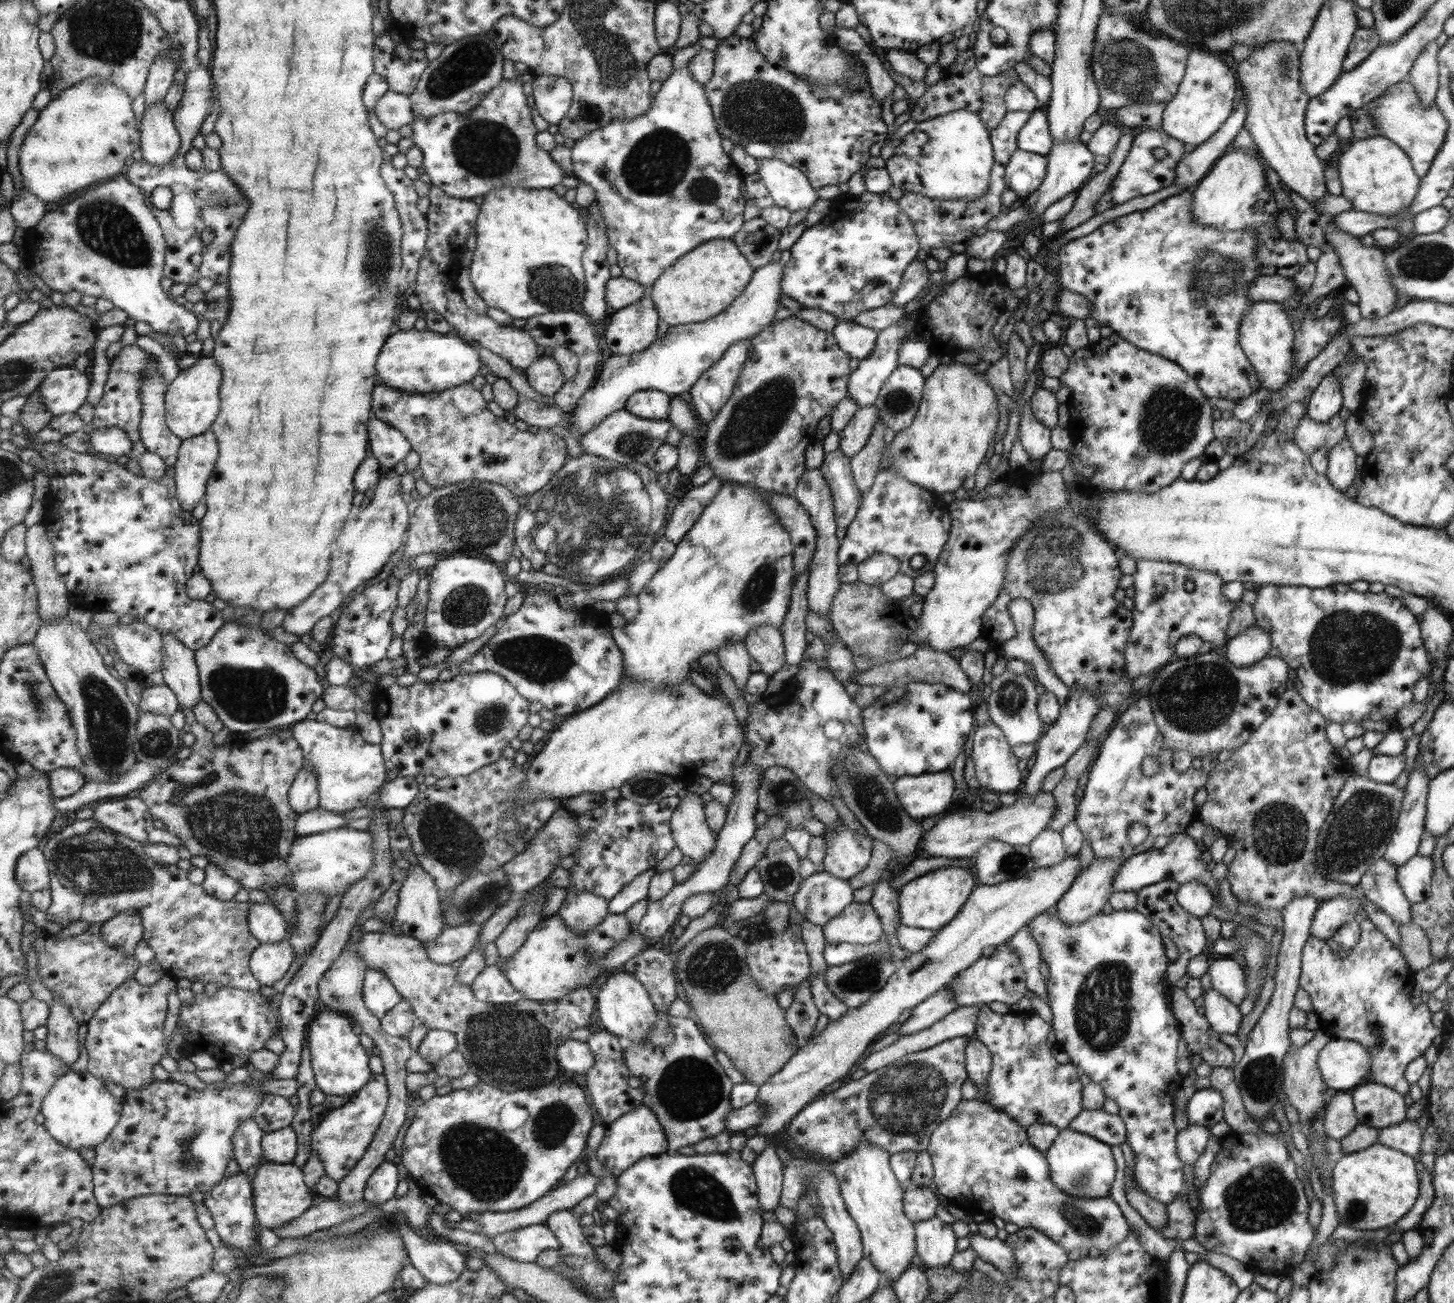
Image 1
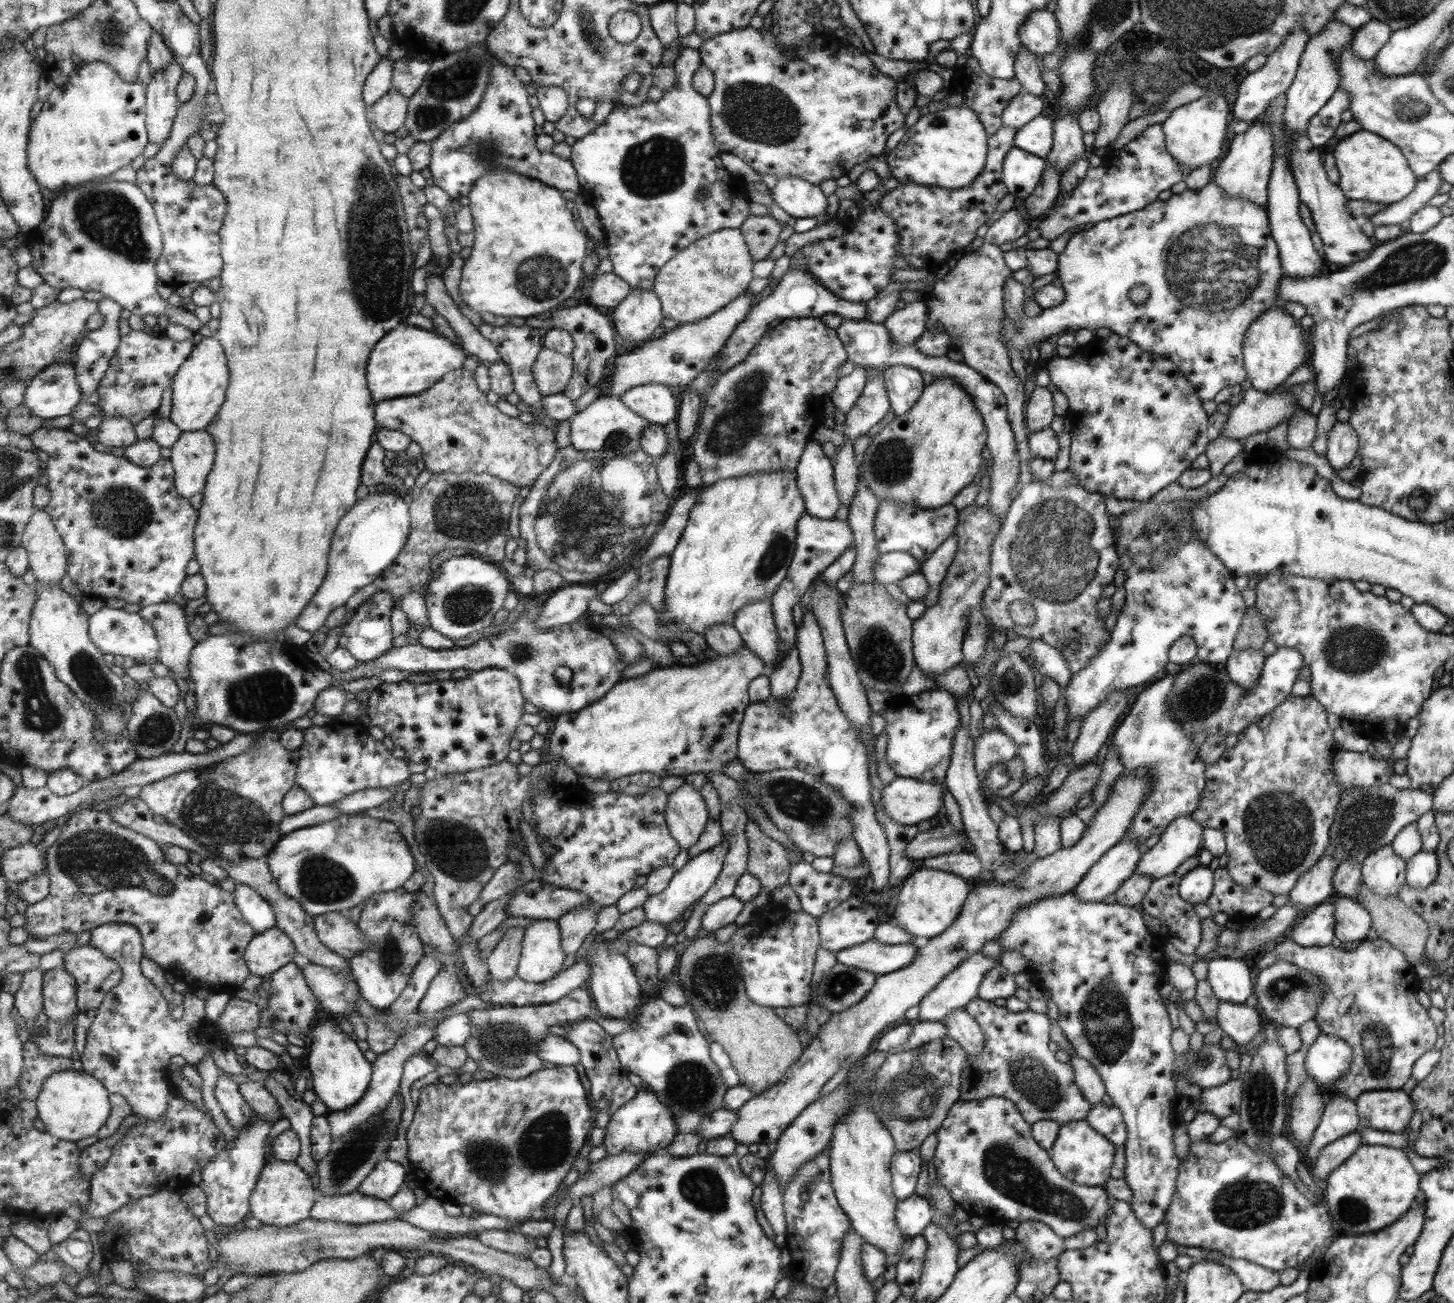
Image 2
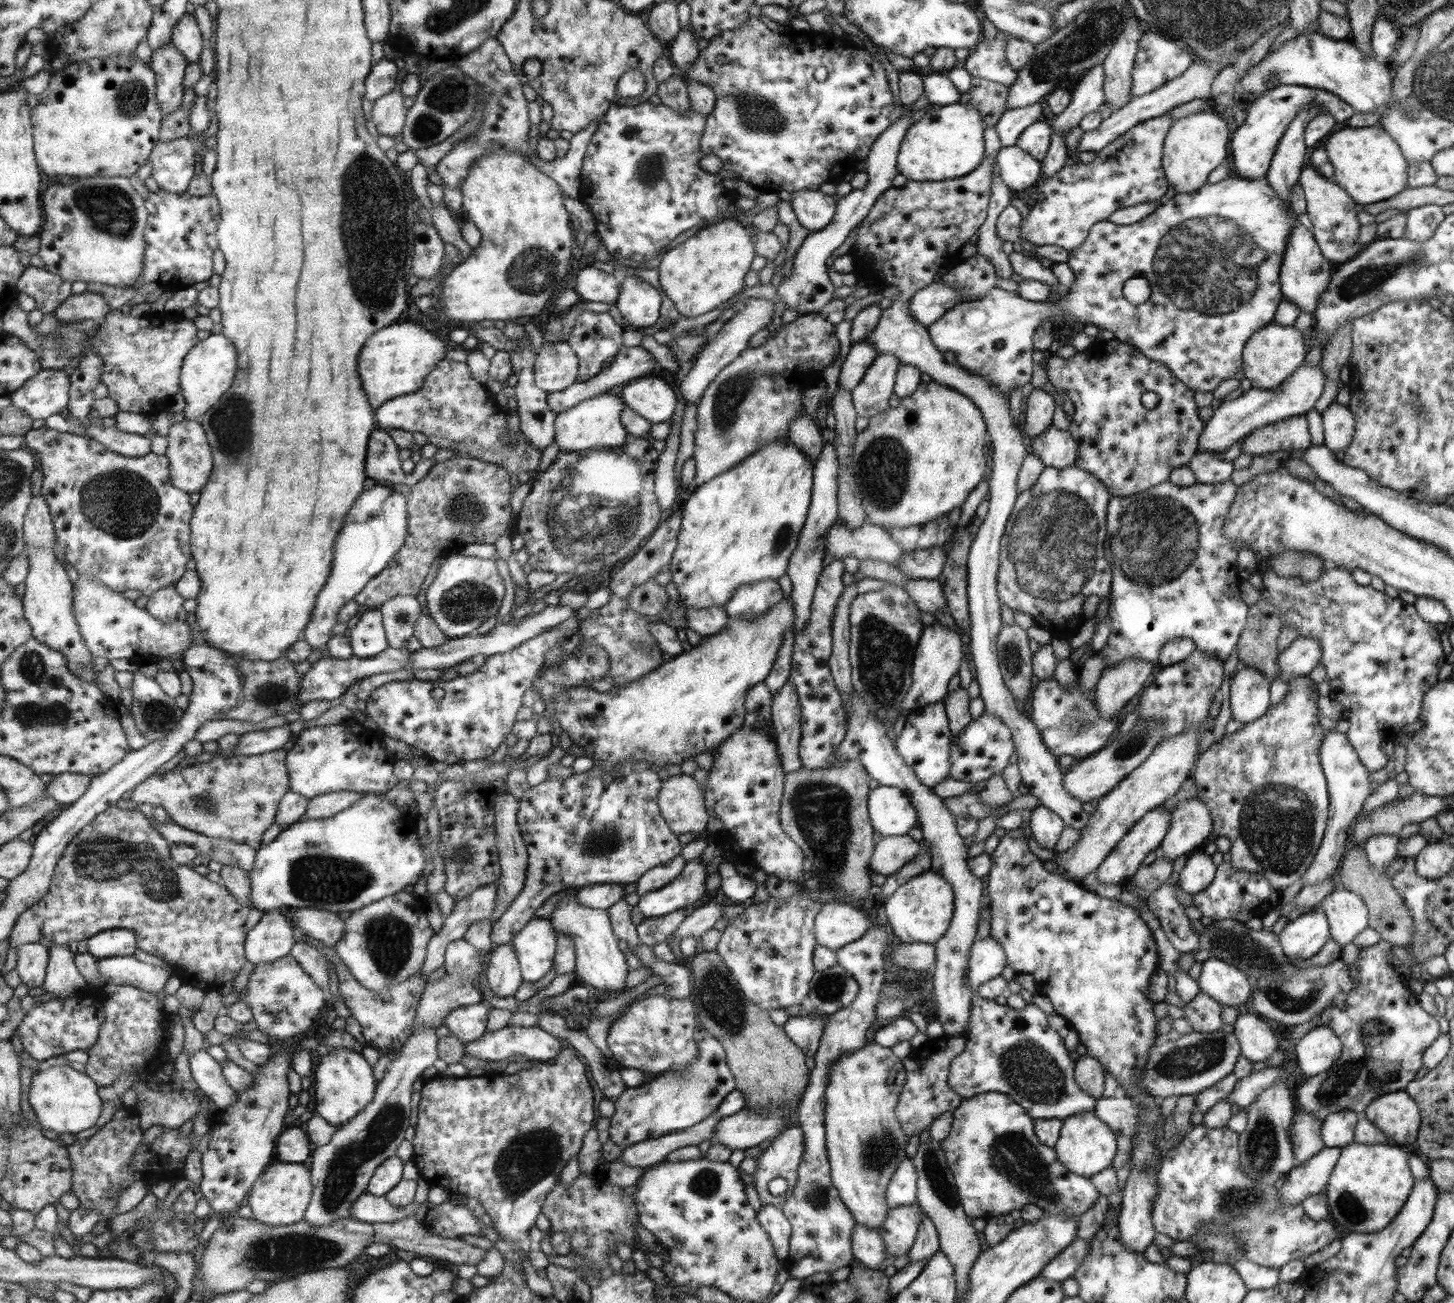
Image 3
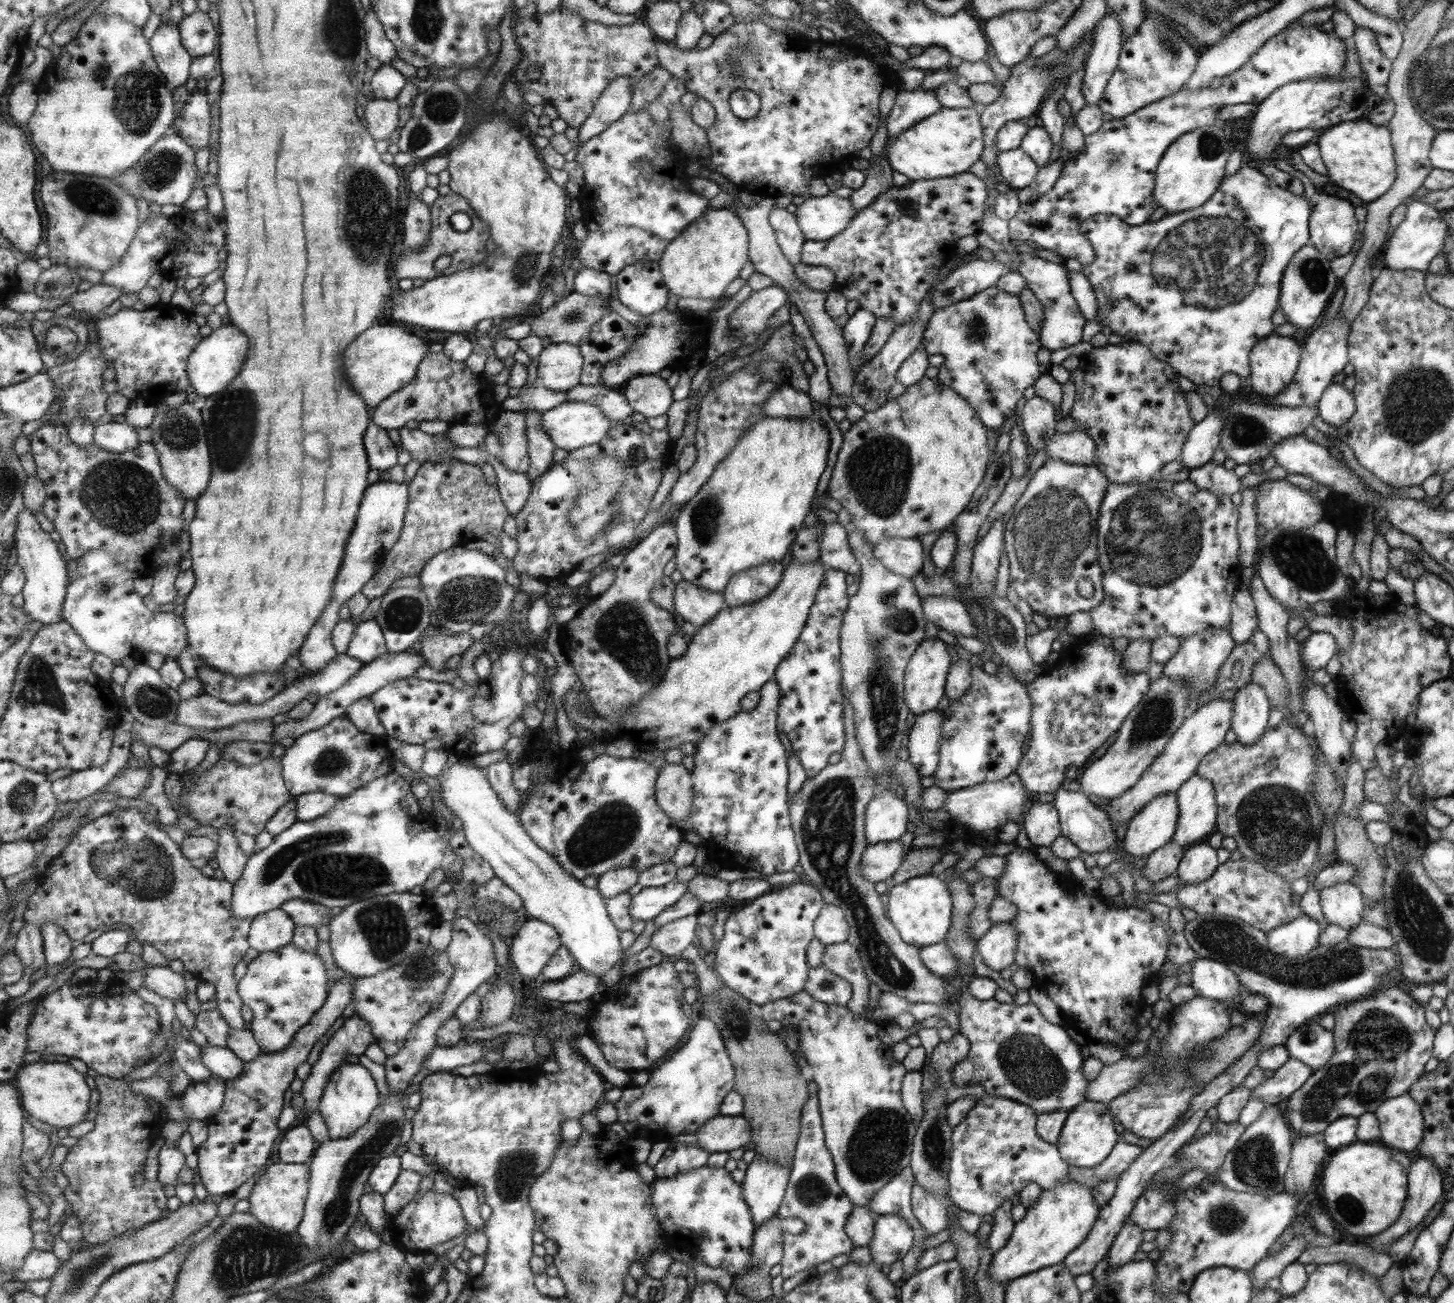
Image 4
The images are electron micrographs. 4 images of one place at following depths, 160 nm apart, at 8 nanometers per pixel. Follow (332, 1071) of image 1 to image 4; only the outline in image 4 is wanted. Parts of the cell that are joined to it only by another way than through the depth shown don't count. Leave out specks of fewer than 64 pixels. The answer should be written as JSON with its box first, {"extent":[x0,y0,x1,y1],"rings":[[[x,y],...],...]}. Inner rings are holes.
{"extent":[318,1061,383,1140],"rings":[[[345,1061],[333,1072],[318,1110],[323,1118],[326,1118],[331,1138],[337,1140],[338,1138],[345,1138],[365,1126],[382,1101],[383,1096],[379,1092],[379,1088],[377,1088],[375,1078],[371,1076],[371,1072],[359,1063],[350,1064]]]}

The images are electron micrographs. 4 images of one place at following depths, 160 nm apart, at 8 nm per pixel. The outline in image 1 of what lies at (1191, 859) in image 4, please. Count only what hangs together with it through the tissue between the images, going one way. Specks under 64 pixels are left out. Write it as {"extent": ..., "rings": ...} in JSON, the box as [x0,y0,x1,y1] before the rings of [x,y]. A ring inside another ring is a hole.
{"extent":[1175,882,1215,918],"rings":[[[1186,882],[1178,886],[1175,895],[1177,904],[1191,916],[1201,918],[1208,914],[1215,898],[1210,890],[1200,882]]]}

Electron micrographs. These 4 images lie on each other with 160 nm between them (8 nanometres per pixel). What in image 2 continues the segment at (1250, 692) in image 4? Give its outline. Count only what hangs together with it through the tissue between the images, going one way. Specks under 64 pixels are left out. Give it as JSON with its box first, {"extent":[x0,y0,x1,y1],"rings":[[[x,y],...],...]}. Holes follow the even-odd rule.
{"extent":[1224,648,1265,692],"rings":[[[1246,648],[1234,651],[1224,662],[1228,677],[1239,685],[1245,692],[1255,684],[1261,672],[1265,656],[1261,650]]]}

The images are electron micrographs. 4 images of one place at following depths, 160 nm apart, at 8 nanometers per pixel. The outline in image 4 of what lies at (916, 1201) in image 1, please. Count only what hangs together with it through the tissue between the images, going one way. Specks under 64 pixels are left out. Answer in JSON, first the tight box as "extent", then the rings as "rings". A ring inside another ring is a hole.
{"extent":[868,1216,914,1266],"rings":[[[878,1216],[874,1220],[873,1238],[868,1244],[872,1262],[881,1266],[901,1260],[912,1249],[914,1231],[899,1216]]]}

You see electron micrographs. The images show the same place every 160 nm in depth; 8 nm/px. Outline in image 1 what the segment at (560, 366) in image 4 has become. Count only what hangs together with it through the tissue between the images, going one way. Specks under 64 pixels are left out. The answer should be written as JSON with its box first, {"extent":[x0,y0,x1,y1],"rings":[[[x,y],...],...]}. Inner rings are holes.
{"extent":[526,356,567,397],"rings":[[[553,356],[541,357],[526,370],[531,386],[543,396],[554,397],[567,382],[564,371]]]}

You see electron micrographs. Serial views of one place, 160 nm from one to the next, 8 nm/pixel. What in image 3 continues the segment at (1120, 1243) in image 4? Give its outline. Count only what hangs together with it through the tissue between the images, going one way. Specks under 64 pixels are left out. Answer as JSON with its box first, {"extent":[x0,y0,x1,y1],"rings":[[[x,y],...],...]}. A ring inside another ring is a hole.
{"extent":[987,828,1161,1252],"rings":[[[1021,828],[1008,830],[1003,837],[999,838],[998,845],[990,854],[991,866],[987,873],[987,901],[990,908],[989,936],[997,940],[997,943],[1003,948],[1007,967],[1011,968],[1016,974],[1023,973],[1034,976],[1037,991],[1045,996],[1049,996],[1053,1005],[1053,1014],[1063,1018],[1070,1025],[1070,1028],[1077,1034],[1078,1044],[1083,1044],[1085,1047],[1086,1055],[1097,1060],[1097,1063],[1105,1068],[1107,1074],[1115,1079],[1118,1094],[1121,1094],[1125,1098],[1130,1098],[1140,1108],[1138,1112],[1138,1126],[1130,1136],[1130,1142],[1132,1143],[1130,1167],[1122,1190],[1120,1212],[1118,1213],[1117,1220],[1118,1229],[1120,1230],[1120,1241],[1132,1251],[1143,1252],[1153,1242],[1156,1233],[1154,1223],[1151,1220],[1151,1209],[1153,1209],[1154,1198],[1158,1196],[1158,1188],[1156,1187],[1158,1184],[1156,1182],[1158,1182],[1158,1170],[1160,1169],[1161,1158],[1155,1153],[1155,1148],[1151,1142],[1157,1140],[1153,1132],[1155,1132],[1155,1126],[1159,1122],[1159,1106],[1157,1106],[1157,1100],[1155,1100],[1153,1095],[1148,1095],[1138,1084],[1133,1084],[1133,1081],[1143,1073],[1145,1060],[1148,1060],[1148,1054],[1150,1054],[1150,1050],[1155,1046],[1153,1038],[1155,1038],[1155,1026],[1157,1026],[1157,1022],[1155,1022],[1155,1014],[1153,1014],[1154,1004],[1147,999],[1147,988],[1154,970],[1158,968],[1159,959],[1157,959],[1157,954],[1155,954],[1155,950],[1157,949],[1153,948],[1153,936],[1151,936],[1150,928],[1147,928],[1146,922],[1138,916],[1137,911],[1133,907],[1121,903],[1118,899],[1099,897],[1094,892],[1085,889],[1078,882],[1068,881],[1057,874],[1047,872],[1042,865],[1043,861],[1040,861],[1027,849],[1026,840],[1021,832]]]}

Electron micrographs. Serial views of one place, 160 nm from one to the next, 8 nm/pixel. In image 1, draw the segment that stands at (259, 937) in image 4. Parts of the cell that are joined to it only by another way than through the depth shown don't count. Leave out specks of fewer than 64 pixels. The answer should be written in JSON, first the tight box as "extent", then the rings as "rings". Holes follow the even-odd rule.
{"extent":[250,939,295,986],"rings":[[[289,939],[275,944],[261,944],[251,958],[250,970],[263,986],[273,986],[287,976],[295,960]]]}

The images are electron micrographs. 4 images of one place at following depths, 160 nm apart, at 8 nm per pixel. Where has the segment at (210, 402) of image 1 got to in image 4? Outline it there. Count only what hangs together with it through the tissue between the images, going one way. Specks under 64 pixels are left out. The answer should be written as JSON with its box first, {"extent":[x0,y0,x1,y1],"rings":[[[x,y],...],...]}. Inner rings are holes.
{"extent":[188,323,250,399],"rings":[[[228,323],[214,330],[200,342],[188,362],[188,373],[194,392],[206,399],[213,395],[226,393],[226,388],[239,376],[250,351],[246,334],[234,324]]]}

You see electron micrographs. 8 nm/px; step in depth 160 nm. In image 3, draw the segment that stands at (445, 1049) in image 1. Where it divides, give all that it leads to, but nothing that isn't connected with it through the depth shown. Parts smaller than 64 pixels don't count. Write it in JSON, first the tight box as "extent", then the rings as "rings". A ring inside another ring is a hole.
{"extent":[445,1002,489,1045],"rings":[[[485,1002],[461,1006],[446,1016],[445,1025],[450,1035],[454,1035],[467,1045],[479,1040],[487,1032],[489,1011],[489,1006],[485,1006]]]}

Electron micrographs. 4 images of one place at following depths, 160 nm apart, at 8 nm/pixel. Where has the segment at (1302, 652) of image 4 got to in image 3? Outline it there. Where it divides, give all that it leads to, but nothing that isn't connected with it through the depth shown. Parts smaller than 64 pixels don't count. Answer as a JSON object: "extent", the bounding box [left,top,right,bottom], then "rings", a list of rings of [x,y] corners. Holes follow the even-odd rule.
{"extent":[1275,637,1320,682],"rings":[[[1296,637],[1289,646],[1279,651],[1275,679],[1287,682],[1292,676],[1308,675],[1313,664],[1317,666],[1320,656],[1320,646],[1314,638]]]}

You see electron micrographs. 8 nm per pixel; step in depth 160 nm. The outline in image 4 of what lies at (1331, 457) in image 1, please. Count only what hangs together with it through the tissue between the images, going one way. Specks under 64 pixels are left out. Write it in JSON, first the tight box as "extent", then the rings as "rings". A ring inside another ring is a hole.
{"extent":[1316,382,1355,428],"rings":[[[1332,382],[1326,386],[1326,390],[1318,400],[1316,410],[1325,424],[1333,428],[1343,426],[1352,418],[1355,410],[1352,391],[1344,389],[1342,383]]]}

